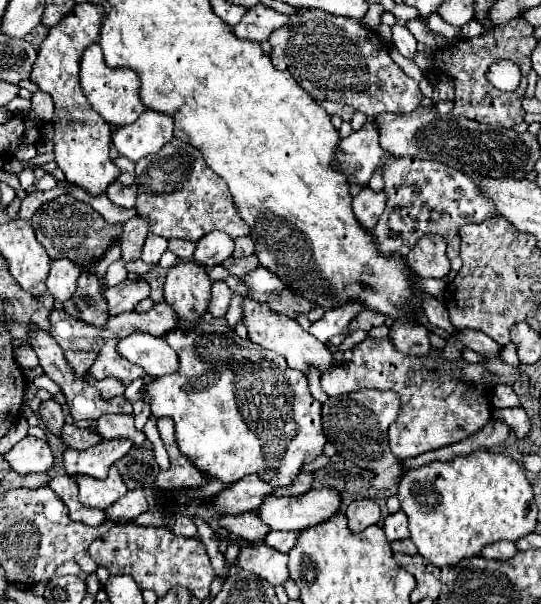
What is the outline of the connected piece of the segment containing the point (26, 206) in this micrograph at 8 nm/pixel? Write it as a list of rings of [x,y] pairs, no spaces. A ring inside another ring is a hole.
[[[60,181],[60,183],[58,183],[54,189],[50,189],[50,191],[34,191],[34,193],[28,193],[28,195],[22,199],[22,205],[20,205],[20,211],[18,211],[20,219],[30,219],[40,205],[44,205],[44,203],[48,203],[50,199],[56,199],[58,195],[62,195],[62,193],[66,191],[66,187],[70,187],[70,183]]]

